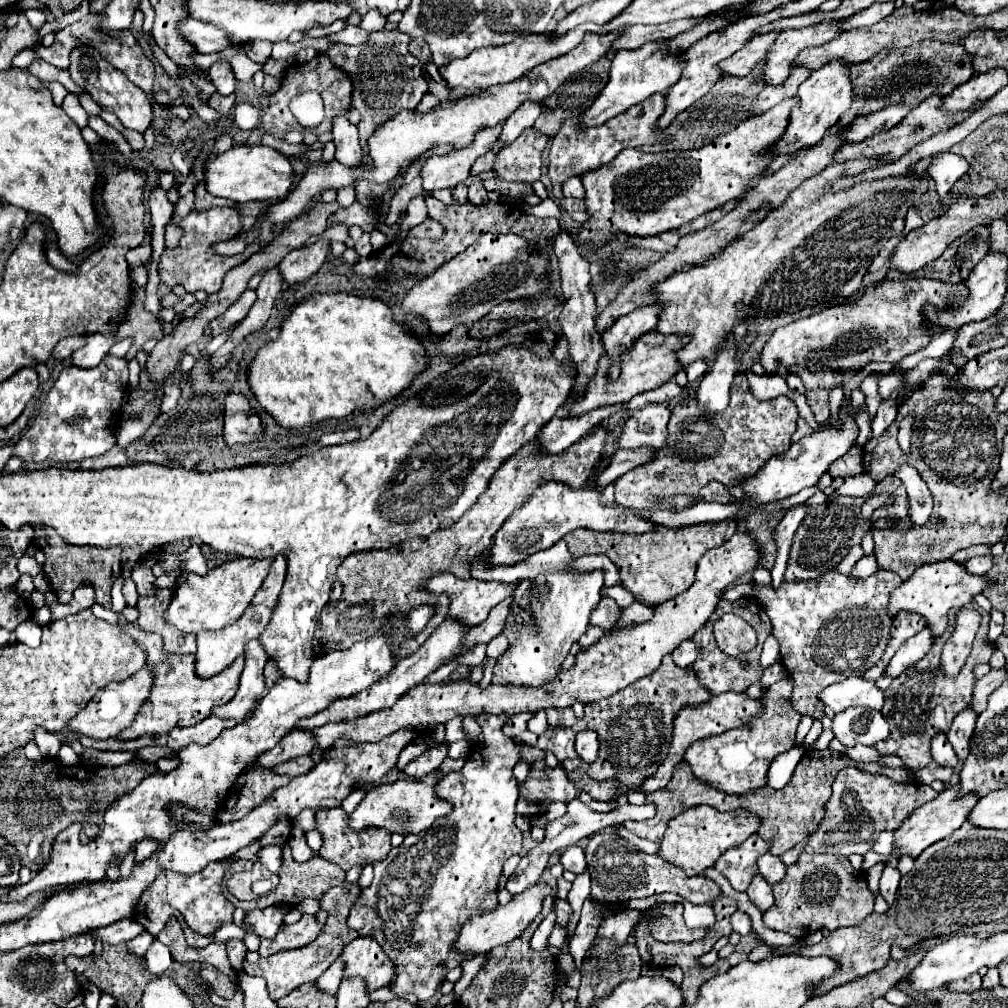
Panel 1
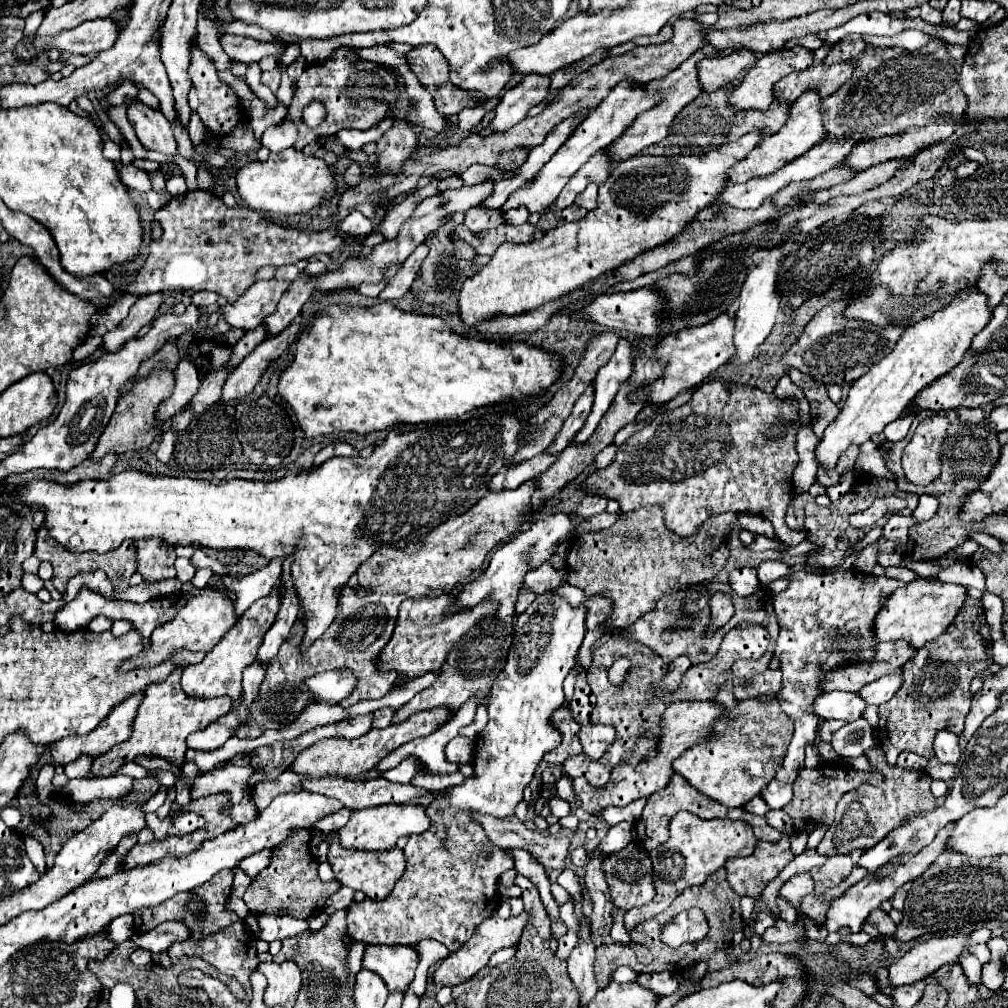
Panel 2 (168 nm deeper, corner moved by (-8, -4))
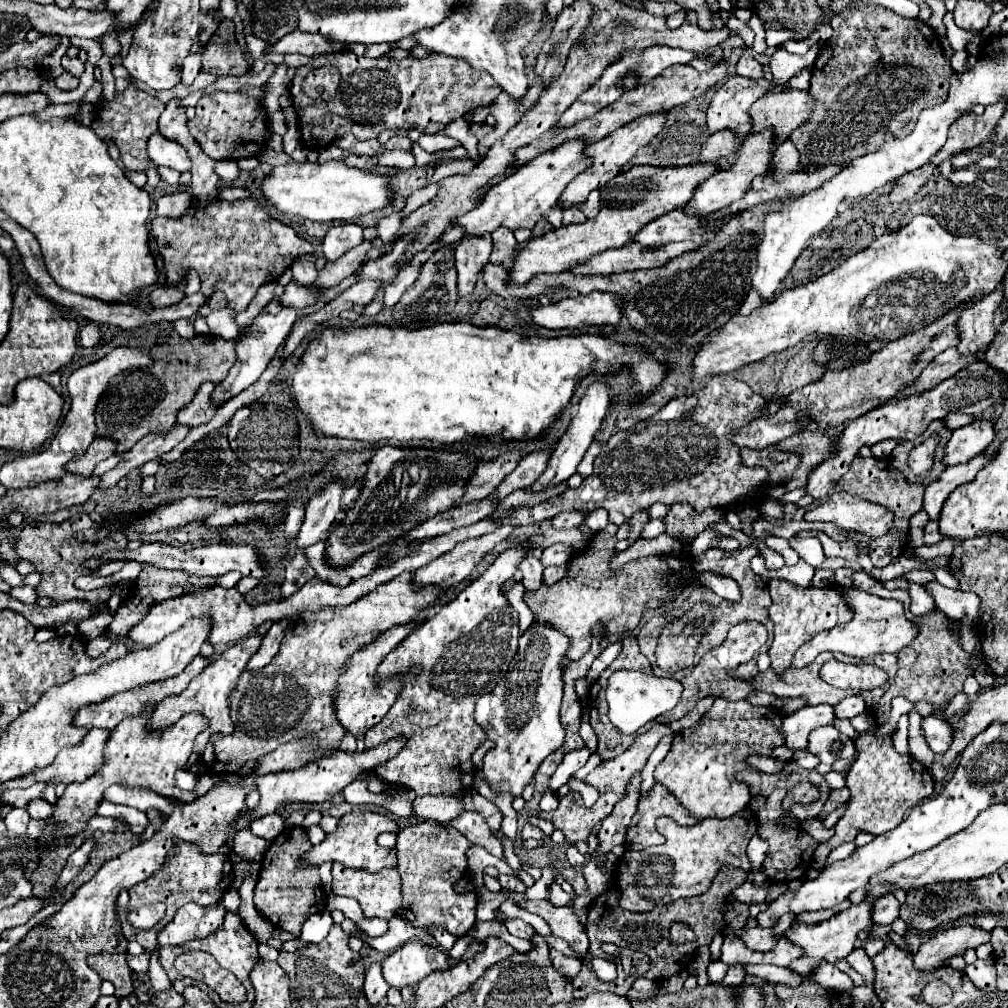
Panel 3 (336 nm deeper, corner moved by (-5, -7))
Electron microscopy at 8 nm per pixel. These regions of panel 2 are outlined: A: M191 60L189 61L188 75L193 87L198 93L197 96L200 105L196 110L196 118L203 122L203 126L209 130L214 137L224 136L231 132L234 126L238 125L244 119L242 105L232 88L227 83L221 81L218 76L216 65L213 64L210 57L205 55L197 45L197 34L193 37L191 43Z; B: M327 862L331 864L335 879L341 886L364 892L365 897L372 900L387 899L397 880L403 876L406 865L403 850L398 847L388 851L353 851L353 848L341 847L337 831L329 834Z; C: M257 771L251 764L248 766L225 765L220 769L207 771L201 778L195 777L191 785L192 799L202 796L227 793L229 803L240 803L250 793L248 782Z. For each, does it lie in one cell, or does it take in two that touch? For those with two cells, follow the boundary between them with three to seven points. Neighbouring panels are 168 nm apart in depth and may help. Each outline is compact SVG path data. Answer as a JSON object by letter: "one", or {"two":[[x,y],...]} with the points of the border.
{"A":"one","B":"one","C":"one"}

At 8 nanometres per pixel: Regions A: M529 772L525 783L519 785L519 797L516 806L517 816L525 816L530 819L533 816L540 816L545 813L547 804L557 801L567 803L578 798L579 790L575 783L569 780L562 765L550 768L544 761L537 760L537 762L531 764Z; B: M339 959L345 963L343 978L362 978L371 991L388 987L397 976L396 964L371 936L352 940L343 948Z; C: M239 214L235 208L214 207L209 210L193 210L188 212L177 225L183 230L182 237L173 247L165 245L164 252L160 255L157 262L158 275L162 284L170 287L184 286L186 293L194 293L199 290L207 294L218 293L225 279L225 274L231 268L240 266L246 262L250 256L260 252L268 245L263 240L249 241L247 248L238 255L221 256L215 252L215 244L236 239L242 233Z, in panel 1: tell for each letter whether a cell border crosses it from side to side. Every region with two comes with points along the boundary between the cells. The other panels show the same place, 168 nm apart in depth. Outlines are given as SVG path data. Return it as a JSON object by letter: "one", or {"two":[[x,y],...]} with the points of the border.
{"A":"one","B":"one","C":"one"}

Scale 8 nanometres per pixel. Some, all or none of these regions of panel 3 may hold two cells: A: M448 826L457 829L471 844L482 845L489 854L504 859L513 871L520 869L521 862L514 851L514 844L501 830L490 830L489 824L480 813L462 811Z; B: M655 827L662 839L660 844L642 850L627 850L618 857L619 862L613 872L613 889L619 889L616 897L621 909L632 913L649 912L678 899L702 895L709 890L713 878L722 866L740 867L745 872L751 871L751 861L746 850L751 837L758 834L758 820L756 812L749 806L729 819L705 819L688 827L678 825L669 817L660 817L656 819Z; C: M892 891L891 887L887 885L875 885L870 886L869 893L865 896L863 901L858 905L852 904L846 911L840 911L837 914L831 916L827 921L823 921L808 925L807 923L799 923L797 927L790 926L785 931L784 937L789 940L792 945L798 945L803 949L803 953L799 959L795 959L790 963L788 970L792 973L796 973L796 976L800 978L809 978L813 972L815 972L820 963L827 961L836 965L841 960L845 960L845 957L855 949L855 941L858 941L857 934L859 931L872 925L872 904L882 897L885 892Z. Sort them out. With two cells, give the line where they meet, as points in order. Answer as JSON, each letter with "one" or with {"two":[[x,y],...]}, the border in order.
{"A":{"two":[[492,830],[493,835],[502,844],[504,858]]},"B":"one","C":"one"}

